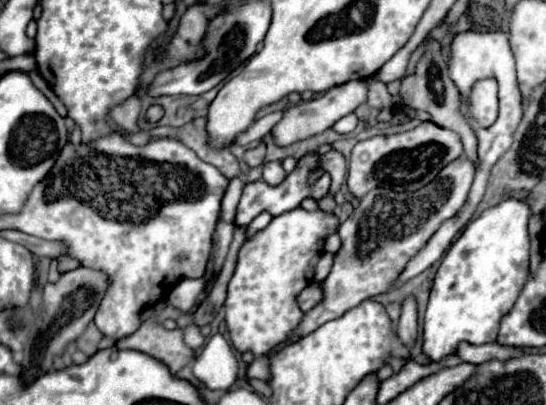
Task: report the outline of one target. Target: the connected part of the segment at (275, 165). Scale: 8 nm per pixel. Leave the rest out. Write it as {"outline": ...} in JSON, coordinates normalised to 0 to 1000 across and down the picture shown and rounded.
{"outline":[[[489,400],[489,405],[482,410],[482,444],[485,444],[489,454],[496,454],[496,459],[515,454],[515,449],[522,444],[522,435],[526,435],[526,430],[522,430],[515,400]]]}

